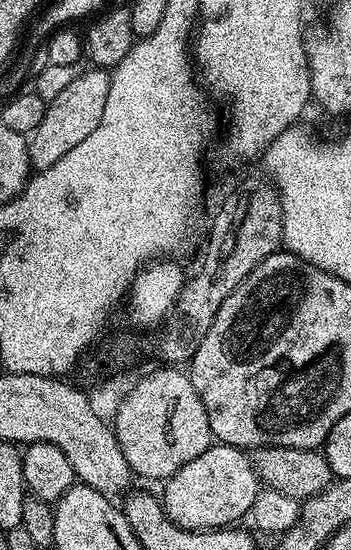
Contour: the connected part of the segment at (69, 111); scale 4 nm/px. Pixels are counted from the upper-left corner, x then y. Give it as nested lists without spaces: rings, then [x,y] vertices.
[[[94,66],[88,69],[88,72],[87,69],[80,71],[79,76],[73,78],[73,82],[69,82],[69,86],[61,90],[61,94],[57,94],[57,98],[49,101],[45,110],[45,118],[41,118],[35,131],[30,133],[27,149],[31,155],[32,169],[38,170],[53,166],[57,158],[69,154],[73,146],[89,138],[89,134],[93,134],[93,130],[101,126],[101,114],[105,114],[105,102],[109,99],[111,73]]]

